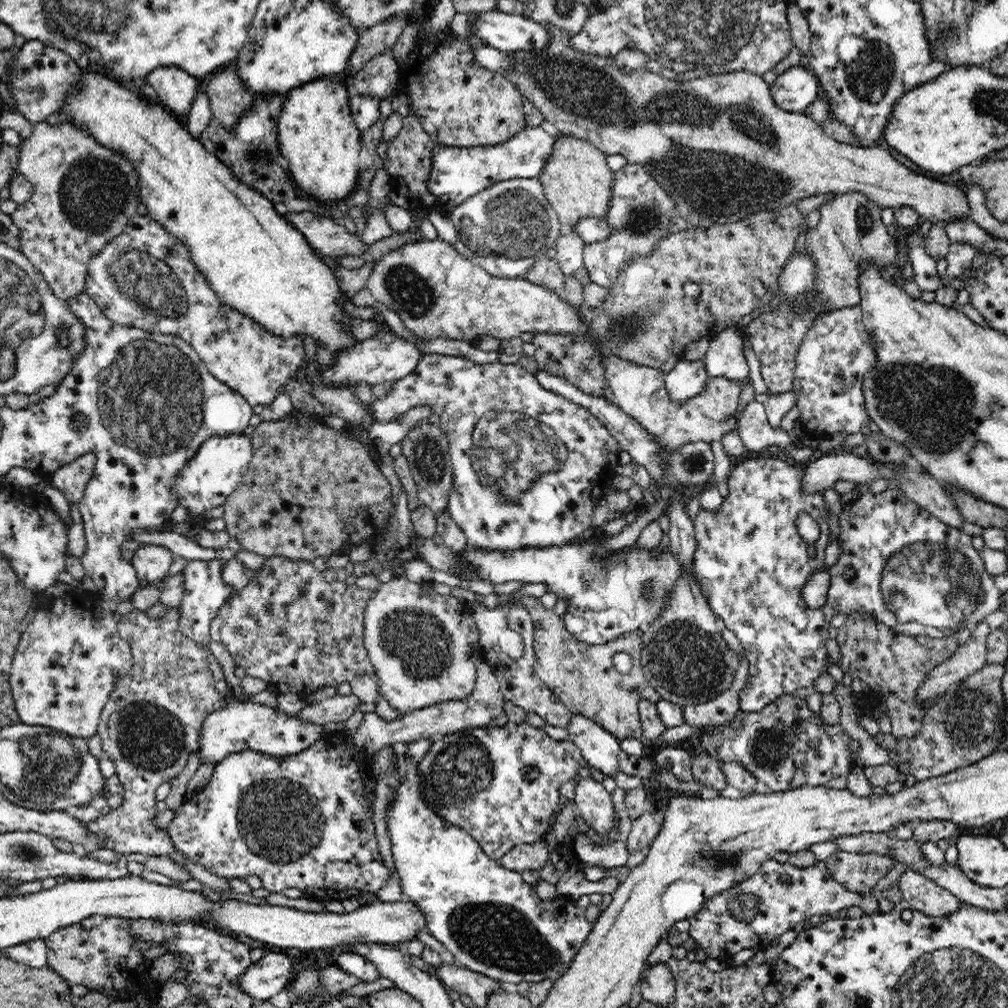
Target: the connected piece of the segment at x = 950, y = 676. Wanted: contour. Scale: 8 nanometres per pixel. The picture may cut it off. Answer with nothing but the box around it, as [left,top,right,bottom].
[916,621,992,706]

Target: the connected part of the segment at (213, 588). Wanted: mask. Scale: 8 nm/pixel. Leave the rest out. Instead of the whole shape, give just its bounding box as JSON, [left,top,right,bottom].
[178,560,236,644]

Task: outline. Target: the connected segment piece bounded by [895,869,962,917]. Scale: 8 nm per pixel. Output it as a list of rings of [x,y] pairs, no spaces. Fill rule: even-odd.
[[[907,869],[895,883],[899,886],[904,899],[916,910],[931,917],[949,915],[962,904],[951,892],[910,869]]]

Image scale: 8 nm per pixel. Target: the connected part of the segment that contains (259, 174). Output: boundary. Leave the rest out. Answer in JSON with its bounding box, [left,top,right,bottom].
[198,96,298,204]

